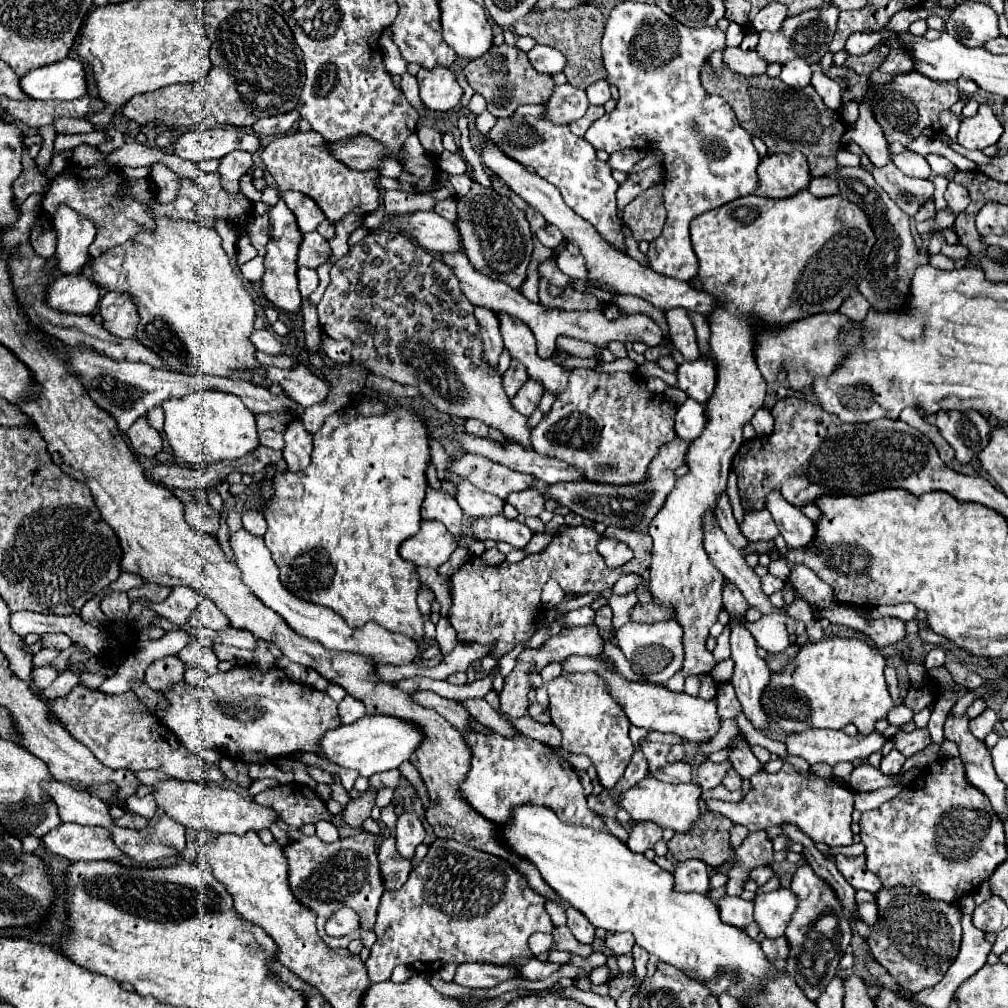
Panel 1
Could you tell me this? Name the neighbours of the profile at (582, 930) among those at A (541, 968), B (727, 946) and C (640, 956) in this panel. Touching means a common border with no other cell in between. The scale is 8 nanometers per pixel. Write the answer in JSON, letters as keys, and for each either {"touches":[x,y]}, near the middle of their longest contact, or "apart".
{"A":"apart","B":{"touches":[582,913]},"C":"apart"}

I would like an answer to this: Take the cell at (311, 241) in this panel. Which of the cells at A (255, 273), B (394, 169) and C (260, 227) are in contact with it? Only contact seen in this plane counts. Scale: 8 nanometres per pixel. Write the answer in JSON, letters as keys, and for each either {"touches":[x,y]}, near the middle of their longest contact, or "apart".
{"A":"apart","B":"apart","C":"apart"}

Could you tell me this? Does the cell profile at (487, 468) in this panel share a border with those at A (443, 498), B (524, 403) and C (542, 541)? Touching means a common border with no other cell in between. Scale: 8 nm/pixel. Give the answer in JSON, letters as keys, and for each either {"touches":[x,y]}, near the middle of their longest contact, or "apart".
{"A":"apart","B":"apart","C":"apart"}

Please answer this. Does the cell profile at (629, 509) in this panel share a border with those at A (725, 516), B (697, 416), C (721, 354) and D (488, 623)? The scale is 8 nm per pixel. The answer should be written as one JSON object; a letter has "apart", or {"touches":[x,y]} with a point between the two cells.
{"A":"apart","B":{"touches":[682,439]},"C":{"touches":[661,506]},"D":{"touches":[632,530]}}

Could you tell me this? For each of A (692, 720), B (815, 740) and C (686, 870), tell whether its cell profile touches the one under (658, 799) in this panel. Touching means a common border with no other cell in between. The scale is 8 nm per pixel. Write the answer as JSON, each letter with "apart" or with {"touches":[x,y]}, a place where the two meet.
{"A":"apart","B":"apart","C":"apart"}

